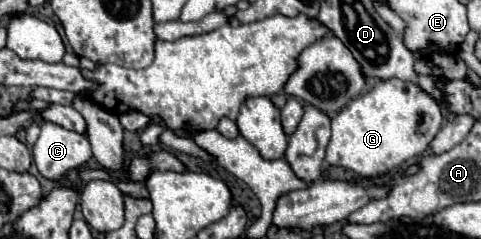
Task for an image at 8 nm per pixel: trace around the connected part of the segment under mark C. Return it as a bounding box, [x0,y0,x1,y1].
[32,123,92,181]

